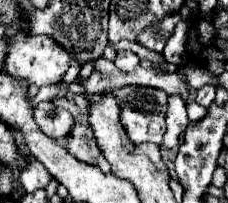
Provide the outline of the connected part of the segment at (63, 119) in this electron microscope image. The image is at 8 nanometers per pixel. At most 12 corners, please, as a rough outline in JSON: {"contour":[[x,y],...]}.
{"contour":[[44,101],[34,121],[50,139],[62,141],[74,117],[60,105]]}

